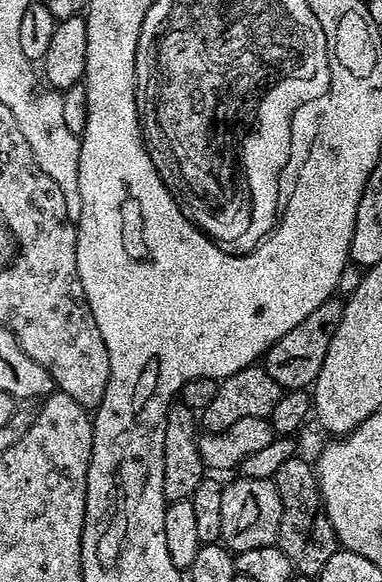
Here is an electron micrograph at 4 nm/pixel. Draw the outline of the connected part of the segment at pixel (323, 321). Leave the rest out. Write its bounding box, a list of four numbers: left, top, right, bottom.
[264,296,343,391]

